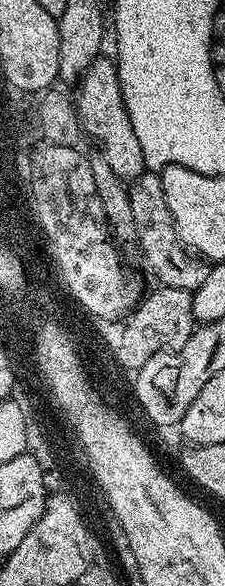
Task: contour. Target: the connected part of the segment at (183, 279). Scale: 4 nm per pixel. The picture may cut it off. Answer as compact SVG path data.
M146 171L129 186L132 203L132 220L136 223L136 249L142 252L146 269L155 277L159 286L167 289L196 290L204 283L208 268L205 260L187 251L174 231L168 203L164 203L162 179L157 172Z

